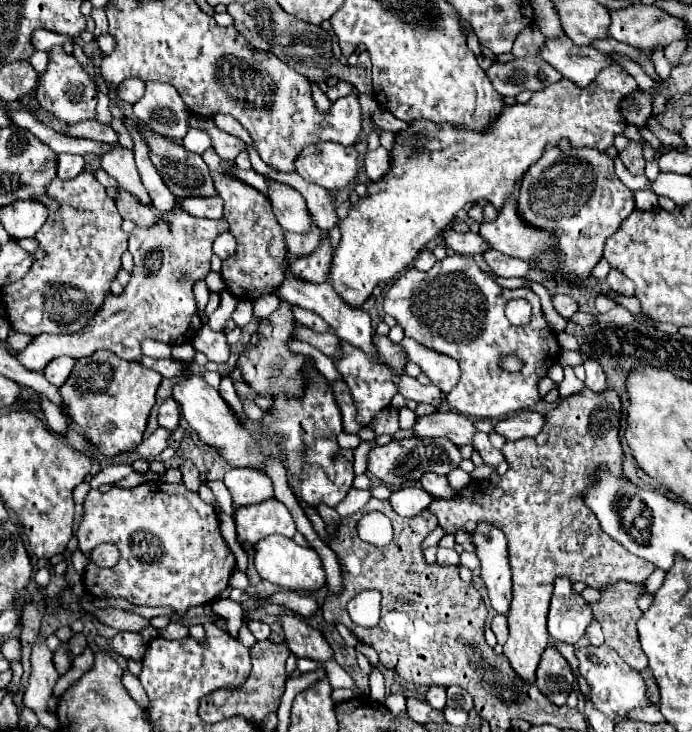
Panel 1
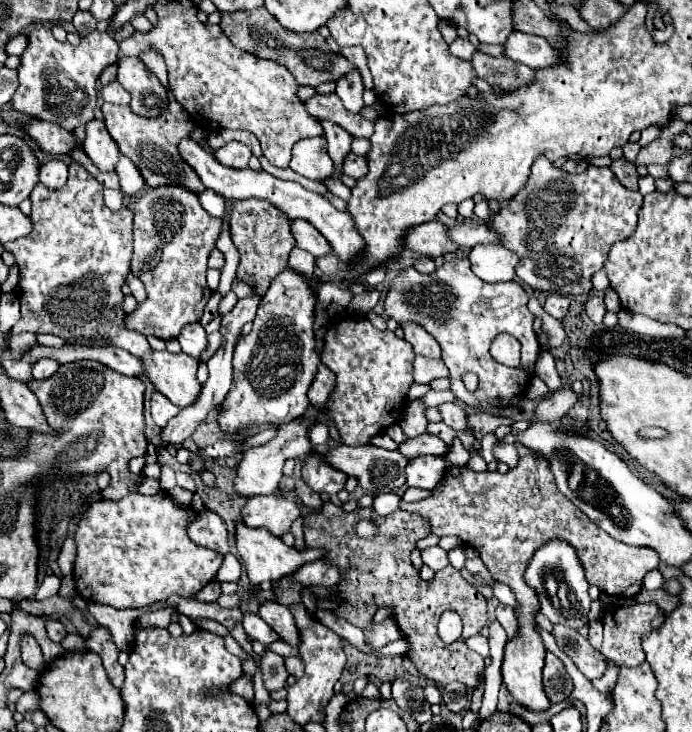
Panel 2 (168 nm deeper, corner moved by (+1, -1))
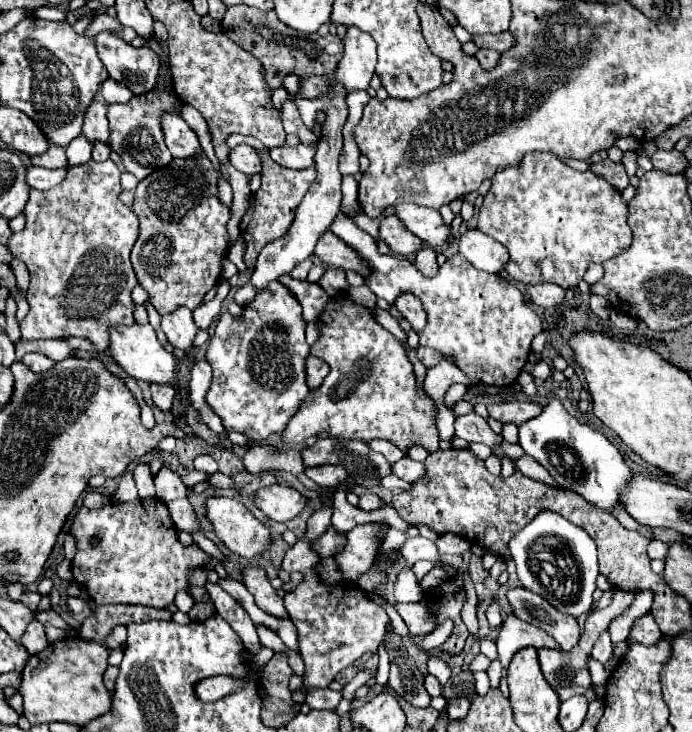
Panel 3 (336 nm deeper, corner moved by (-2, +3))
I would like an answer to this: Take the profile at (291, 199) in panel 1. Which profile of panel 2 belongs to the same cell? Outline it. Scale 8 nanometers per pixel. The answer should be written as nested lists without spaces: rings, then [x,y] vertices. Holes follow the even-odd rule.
[[[303,219],[291,221],[291,231],[297,241],[297,247],[311,253],[313,257],[325,257],[327,253],[333,251],[329,241],[319,231],[315,231],[315,227],[311,227],[311,223],[307,223]]]

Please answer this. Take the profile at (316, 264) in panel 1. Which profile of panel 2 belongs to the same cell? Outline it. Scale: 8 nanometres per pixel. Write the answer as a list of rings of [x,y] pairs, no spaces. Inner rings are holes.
[[[287,269],[275,277],[275,283],[263,295],[261,305],[257,309],[257,317],[253,321],[253,329],[249,335],[241,335],[235,345],[233,355],[233,385],[221,405],[219,411],[219,427],[221,431],[233,435],[257,425],[281,425],[299,419],[309,407],[307,391],[317,373],[317,365],[321,357],[315,353],[315,335],[313,335],[313,311],[315,311],[315,291],[313,287],[295,271]]]

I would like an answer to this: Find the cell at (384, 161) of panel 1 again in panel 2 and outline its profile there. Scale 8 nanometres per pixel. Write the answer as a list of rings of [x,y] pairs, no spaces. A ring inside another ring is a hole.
[[[349,153],[343,161],[343,169],[345,169],[345,175],[349,175],[353,179],[361,179],[367,175],[367,159],[357,157],[355,153]]]

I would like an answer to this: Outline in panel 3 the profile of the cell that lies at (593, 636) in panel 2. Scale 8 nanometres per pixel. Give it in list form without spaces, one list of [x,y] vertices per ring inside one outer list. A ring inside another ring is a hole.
[[[608,631],[600,633],[598,641],[596,641],[594,647],[592,647],[592,657],[598,659],[600,663],[606,663],[606,661],[612,657],[612,643],[610,643],[610,635],[608,635]]]

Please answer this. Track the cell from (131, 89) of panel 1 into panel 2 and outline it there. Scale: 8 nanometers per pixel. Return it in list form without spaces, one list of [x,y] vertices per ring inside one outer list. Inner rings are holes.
[[[111,81],[111,83],[103,85],[101,87],[101,97],[103,97],[103,101],[113,103],[113,105],[129,105],[129,99],[131,99],[127,95],[127,91],[121,87],[121,83],[117,83],[117,81]]]

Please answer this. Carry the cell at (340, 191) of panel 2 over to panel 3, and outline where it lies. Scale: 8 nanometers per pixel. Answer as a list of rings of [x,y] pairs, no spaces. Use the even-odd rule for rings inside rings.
[[[330,73],[326,77],[332,83],[328,95],[322,95],[318,99],[294,98],[301,118],[309,128],[314,127],[315,109],[322,109],[326,113],[326,123],[322,127],[322,139],[318,141],[318,151],[316,151],[316,157],[314,157],[316,159],[316,171],[318,171],[318,175],[316,175],[314,183],[310,185],[308,193],[304,195],[302,203],[298,205],[296,219],[294,219],[290,231],[282,239],[276,239],[274,243],[268,243],[260,251],[260,255],[256,259],[256,269],[252,271],[252,277],[250,277],[250,283],[254,285],[256,293],[262,293],[264,287],[268,287],[268,283],[278,281],[282,275],[290,273],[300,261],[304,261],[306,257],[310,257],[312,251],[314,251],[314,245],[316,245],[318,237],[330,227],[330,223],[334,221],[336,213],[340,211],[340,203],[342,203],[340,181],[342,181],[342,173],[338,171],[338,157],[340,157],[340,151],[342,151],[342,127],[346,123],[348,109],[346,109],[346,91],[342,91],[342,87],[338,87],[338,83],[334,79],[334,73]]]

